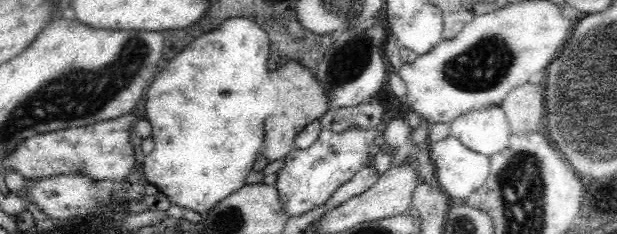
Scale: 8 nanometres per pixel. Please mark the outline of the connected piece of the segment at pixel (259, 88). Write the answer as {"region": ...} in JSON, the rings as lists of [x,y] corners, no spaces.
{"region":[[[240,17],[238,19],[228,19],[216,31],[196,39],[192,45],[188,45],[176,58],[168,61],[166,65],[162,65],[160,71],[149,84],[145,101],[145,118],[151,123],[151,133],[156,138],[156,144],[152,153],[145,157],[143,169],[148,183],[158,187],[159,192],[163,193],[171,201],[175,211],[177,210],[177,205],[183,205],[198,211],[200,215],[204,216],[207,209],[230,195],[235,189],[244,186],[244,180],[250,173],[254,157],[259,154],[263,144],[263,121],[266,116],[272,114],[275,110],[276,99],[274,95],[276,91],[270,77],[272,65],[269,62],[269,47],[268,37],[264,35],[264,31],[256,23],[252,23],[248,19],[240,19]]]}

